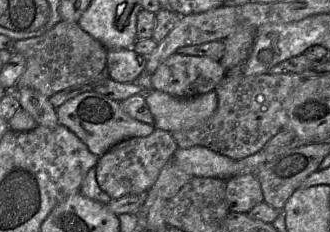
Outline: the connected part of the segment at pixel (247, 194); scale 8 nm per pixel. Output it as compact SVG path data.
M252 174L228 179L225 196L229 211L235 213L248 213L264 201L260 182Z

